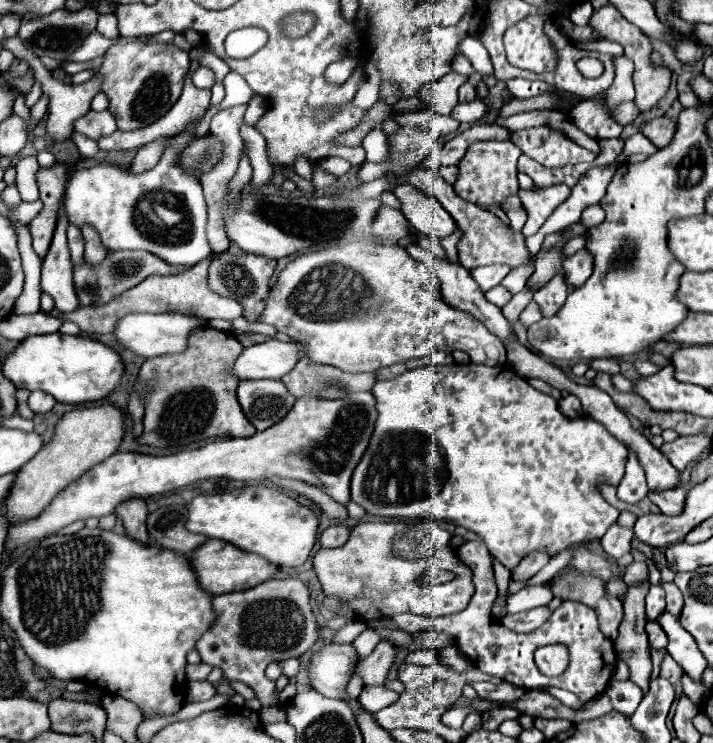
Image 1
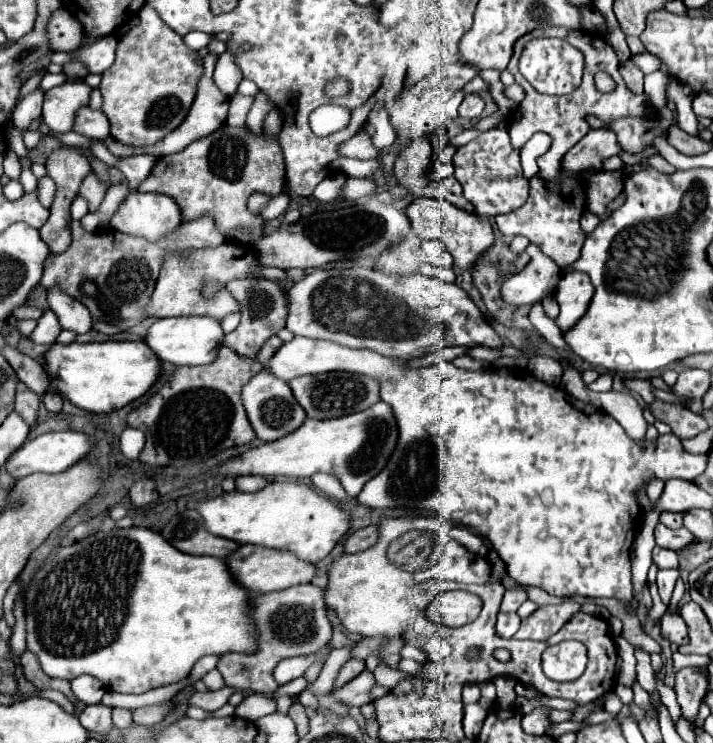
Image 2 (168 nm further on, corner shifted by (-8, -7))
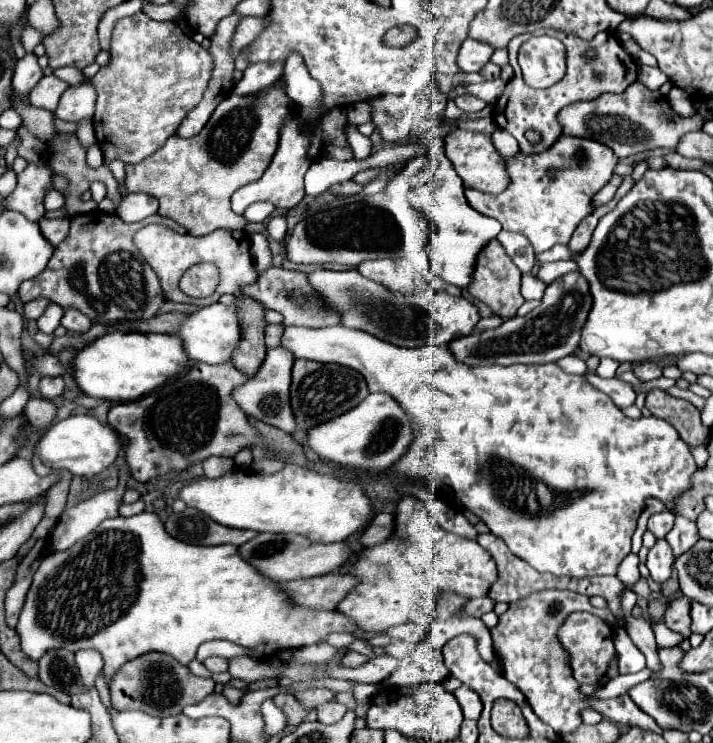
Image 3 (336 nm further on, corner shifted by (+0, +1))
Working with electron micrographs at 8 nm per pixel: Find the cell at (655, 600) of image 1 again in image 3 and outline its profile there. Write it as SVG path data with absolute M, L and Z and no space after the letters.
M658 539L658 543L650 549L648 561L646 561L646 567L650 569L650 577L656 583L664 583L672 573L672 563L674 559L668 543L664 539Z

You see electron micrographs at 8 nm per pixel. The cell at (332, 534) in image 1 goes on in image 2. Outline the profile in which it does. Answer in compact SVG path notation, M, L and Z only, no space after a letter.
M370 525L370 527L364 527L356 533L352 533L346 543L344 543L344 551L346 553L360 553L368 547L372 547L376 543L376 537L378 537L378 525Z

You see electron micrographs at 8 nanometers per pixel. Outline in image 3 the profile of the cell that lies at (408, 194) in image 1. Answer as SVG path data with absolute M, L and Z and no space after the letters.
M498 239L488 241L488 245L478 255L476 267L474 267L474 277L472 277L472 283L468 285L468 293L472 297L484 301L496 315L500 315L504 319L514 317L516 311L520 309L520 305L524 303L524 299L520 295L520 271L512 263L512 259L506 255L506 251L498 243Z

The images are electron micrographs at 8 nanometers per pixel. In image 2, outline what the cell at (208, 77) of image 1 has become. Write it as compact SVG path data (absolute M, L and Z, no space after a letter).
M222 53L218 63L216 63L216 71L214 71L214 83L216 87L224 93L224 95L234 95L238 85L242 81L242 71L238 71L238 65L234 63L234 55L232 53Z

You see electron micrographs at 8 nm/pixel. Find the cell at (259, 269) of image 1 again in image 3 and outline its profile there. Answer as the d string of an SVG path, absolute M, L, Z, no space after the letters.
M252 297L242 299L238 307L238 325L240 341L232 353L232 363L248 377L260 367L266 347L264 347L264 329L266 329L266 309Z

